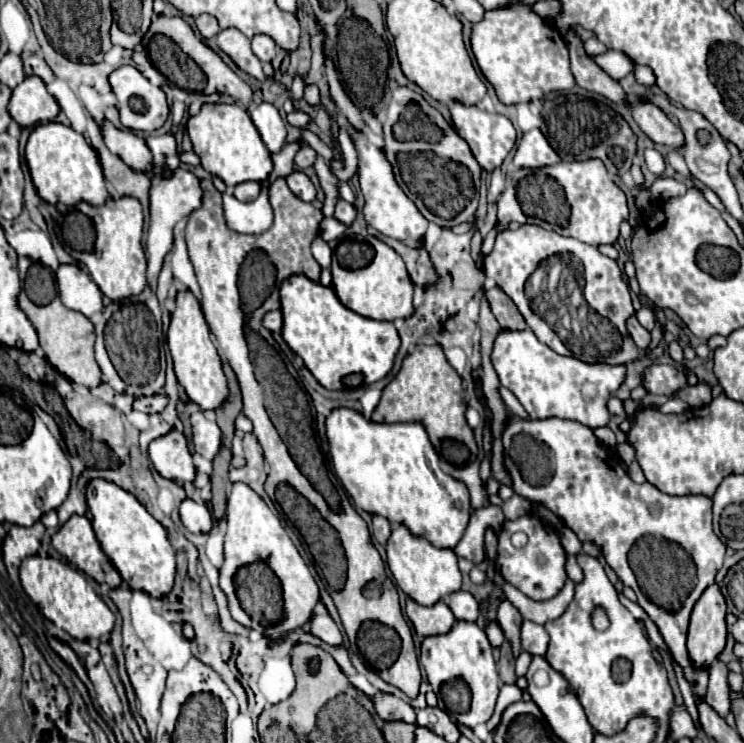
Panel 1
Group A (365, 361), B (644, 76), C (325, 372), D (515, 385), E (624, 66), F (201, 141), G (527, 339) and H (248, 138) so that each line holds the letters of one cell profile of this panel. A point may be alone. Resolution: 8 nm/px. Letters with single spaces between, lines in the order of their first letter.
A C
B
D G
E
F H

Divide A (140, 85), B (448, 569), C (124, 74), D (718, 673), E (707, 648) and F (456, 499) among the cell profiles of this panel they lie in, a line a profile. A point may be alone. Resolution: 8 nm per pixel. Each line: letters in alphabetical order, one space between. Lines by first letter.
A C
B
D
E
F

